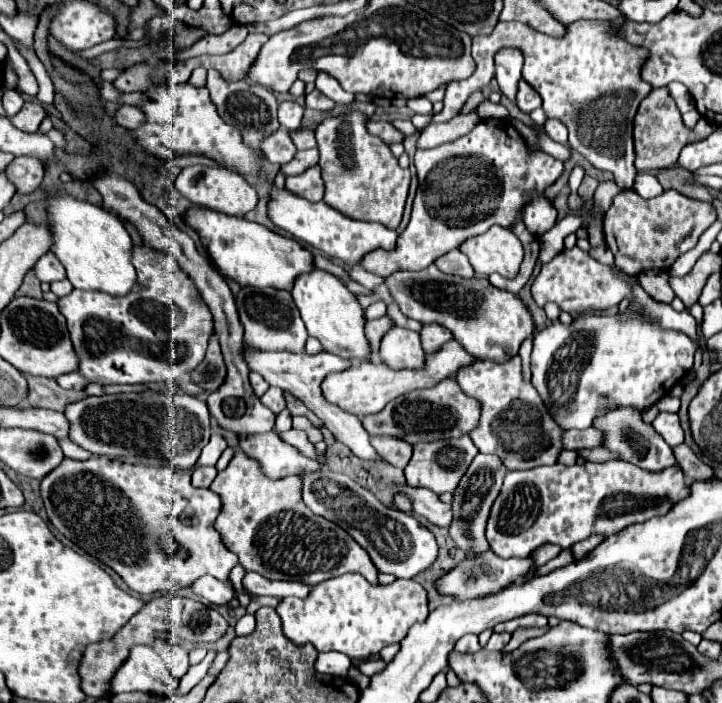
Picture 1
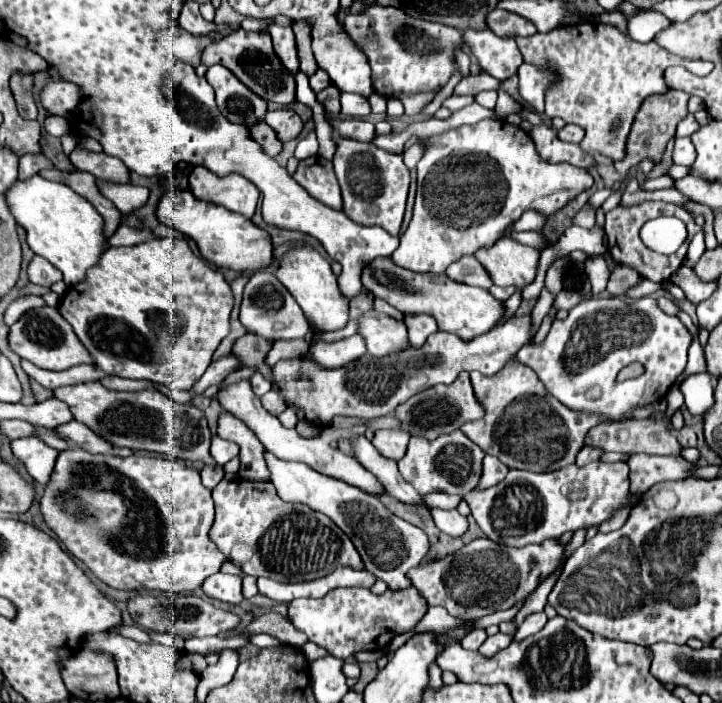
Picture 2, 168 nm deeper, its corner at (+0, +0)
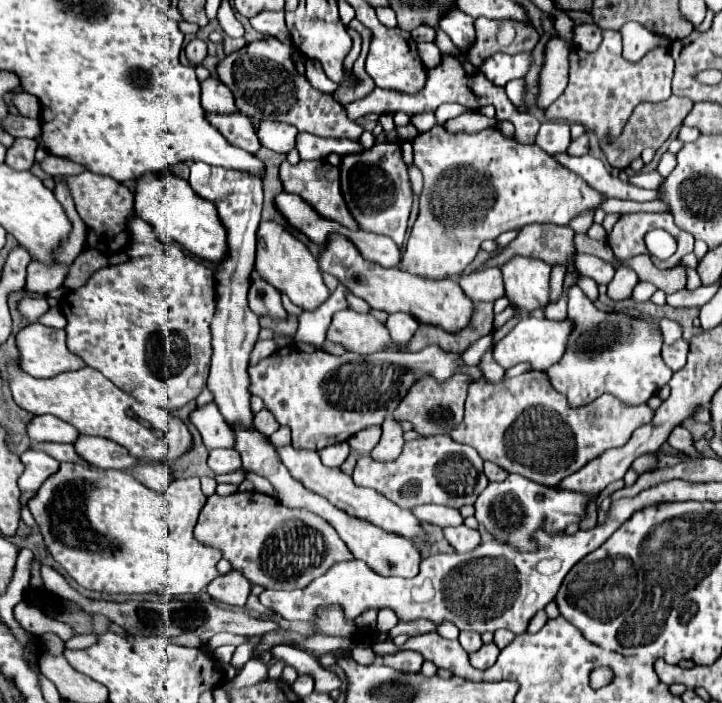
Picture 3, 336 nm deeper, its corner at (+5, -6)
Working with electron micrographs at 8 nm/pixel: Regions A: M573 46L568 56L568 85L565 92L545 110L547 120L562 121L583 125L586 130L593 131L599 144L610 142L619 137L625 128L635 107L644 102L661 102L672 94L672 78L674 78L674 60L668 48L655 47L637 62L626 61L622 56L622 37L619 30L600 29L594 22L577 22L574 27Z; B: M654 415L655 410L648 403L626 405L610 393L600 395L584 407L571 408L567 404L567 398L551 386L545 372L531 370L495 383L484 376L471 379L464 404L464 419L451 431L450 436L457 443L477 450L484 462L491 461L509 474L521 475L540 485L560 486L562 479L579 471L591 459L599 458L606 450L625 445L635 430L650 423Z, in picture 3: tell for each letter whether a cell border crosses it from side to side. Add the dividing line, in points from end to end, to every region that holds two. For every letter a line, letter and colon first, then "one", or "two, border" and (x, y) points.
A: two, border (604, 30), (598, 47), (593, 51), (587, 51), (577, 45), (573, 45)
B: one

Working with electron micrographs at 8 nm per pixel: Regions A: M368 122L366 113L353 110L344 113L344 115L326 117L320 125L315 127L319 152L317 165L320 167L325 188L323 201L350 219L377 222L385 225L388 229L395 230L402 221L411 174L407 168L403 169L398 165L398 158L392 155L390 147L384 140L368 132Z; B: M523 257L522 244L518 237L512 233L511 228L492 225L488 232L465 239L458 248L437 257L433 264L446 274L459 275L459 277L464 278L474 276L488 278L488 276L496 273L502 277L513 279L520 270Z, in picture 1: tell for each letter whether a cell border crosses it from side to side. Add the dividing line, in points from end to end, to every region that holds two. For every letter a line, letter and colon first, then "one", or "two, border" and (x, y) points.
A: one
B: two, border (456, 248), (468, 259), (475, 275)

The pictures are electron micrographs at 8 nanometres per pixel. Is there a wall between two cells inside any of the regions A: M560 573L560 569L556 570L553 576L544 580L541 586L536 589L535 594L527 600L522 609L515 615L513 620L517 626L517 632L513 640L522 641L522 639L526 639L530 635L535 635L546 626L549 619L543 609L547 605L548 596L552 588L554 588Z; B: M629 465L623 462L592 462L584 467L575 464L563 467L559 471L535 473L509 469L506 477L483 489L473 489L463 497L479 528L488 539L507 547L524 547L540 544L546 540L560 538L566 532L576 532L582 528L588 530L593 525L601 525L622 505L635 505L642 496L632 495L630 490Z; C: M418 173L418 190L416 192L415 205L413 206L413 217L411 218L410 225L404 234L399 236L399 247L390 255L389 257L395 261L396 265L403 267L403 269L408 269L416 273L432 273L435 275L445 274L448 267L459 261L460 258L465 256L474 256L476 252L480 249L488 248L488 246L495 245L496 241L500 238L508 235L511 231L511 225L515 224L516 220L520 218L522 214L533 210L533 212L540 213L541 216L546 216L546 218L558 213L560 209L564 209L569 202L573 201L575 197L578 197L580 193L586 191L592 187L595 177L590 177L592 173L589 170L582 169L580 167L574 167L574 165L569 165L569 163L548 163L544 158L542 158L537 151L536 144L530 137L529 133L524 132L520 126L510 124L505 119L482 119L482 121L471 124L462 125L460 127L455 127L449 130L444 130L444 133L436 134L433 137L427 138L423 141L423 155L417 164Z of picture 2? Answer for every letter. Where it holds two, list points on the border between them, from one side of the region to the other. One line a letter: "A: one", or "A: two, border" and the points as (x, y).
A: two, border (542, 611), (531, 612), (518, 626)
B: one
C: one

